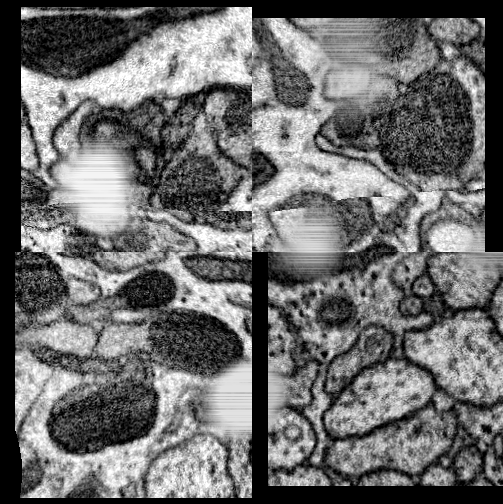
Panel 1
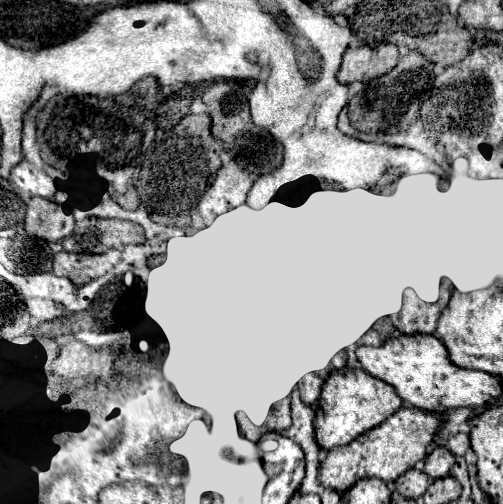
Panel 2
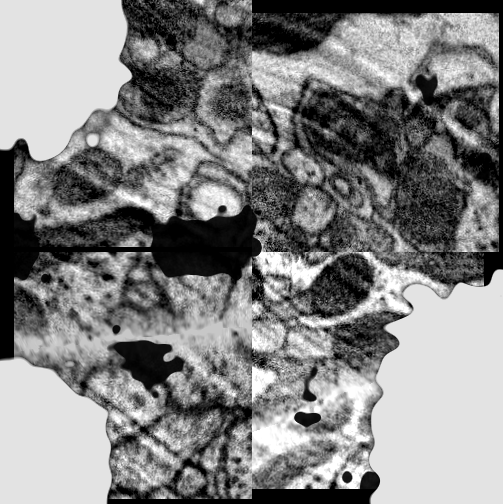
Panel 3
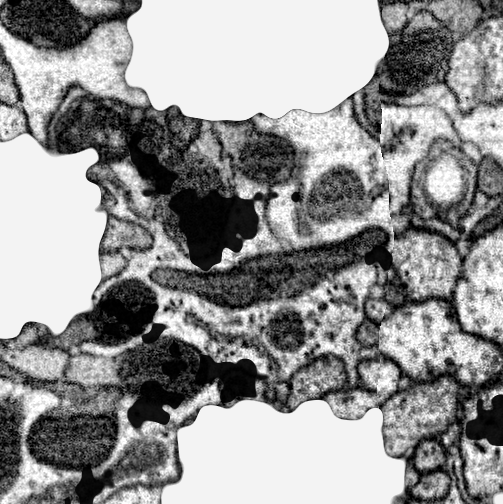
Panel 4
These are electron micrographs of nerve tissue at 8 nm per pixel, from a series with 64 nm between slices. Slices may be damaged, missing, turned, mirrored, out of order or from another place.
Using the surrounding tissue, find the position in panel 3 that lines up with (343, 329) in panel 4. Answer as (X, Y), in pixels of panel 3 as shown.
(91, 308)

